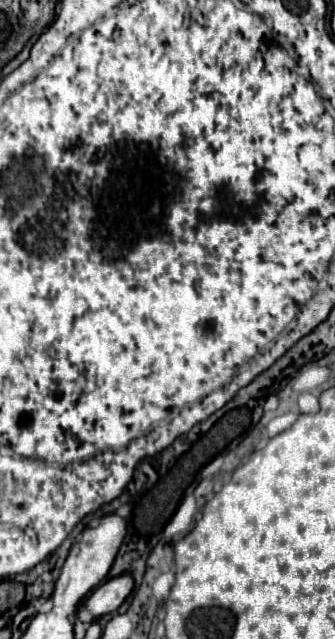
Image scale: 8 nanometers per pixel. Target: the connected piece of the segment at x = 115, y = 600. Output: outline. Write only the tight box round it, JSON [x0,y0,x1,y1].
[84,575,134,621]

